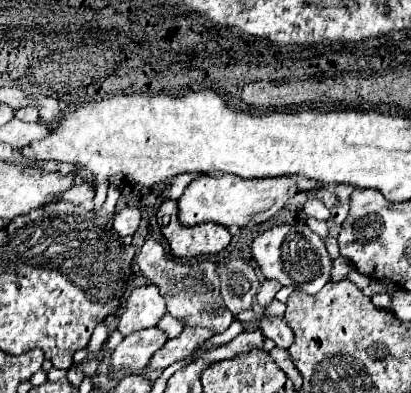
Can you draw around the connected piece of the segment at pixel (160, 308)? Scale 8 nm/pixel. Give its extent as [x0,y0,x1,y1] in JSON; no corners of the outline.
[119,285,167,335]

